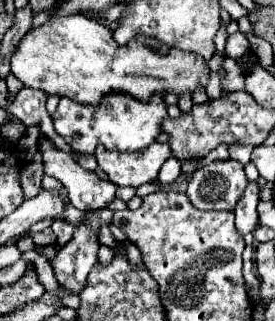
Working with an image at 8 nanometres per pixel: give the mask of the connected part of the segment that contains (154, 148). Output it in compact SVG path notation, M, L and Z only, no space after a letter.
M151 143L139 155L125 155L117 151L107 151L105 147L95 149L95 159L99 167L109 175L109 181L117 185L139 187L157 179L161 165L171 157L171 147L167 143Z

